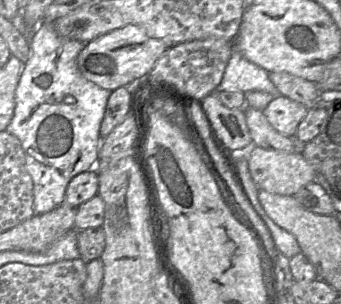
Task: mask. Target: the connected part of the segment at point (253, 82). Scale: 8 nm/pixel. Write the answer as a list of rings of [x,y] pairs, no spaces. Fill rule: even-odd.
[[[233,42],[231,57],[227,63],[222,80],[212,93],[216,94],[217,92],[221,91],[241,91],[243,93],[250,91],[264,91],[272,94],[274,98],[278,95],[281,95],[270,80],[269,72],[248,61],[239,50],[233,48]]]

